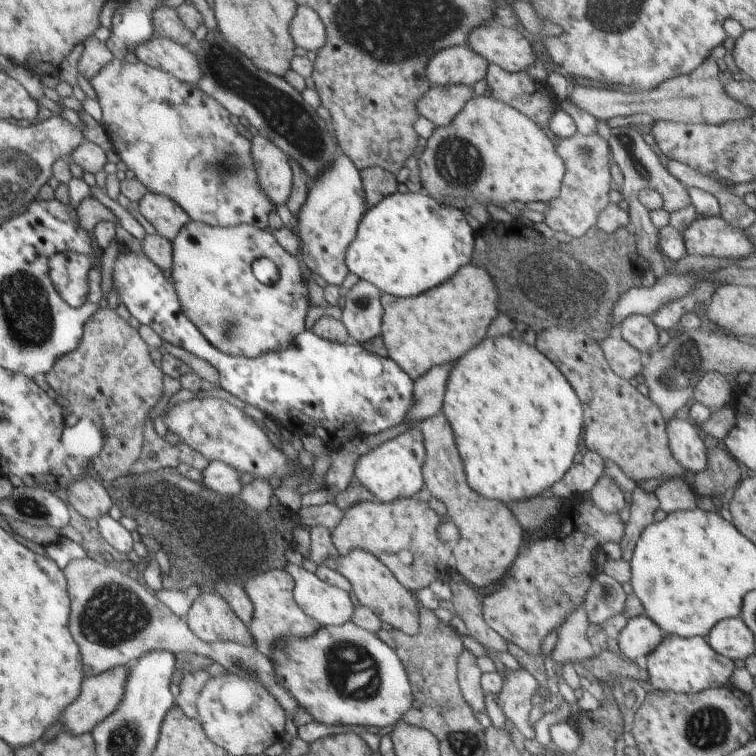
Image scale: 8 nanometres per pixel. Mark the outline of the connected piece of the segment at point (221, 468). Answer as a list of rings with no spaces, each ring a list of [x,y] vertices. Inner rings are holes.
[[[209,461],[208,466],[202,472],[201,482],[212,492],[216,492],[220,496],[236,496],[238,492],[242,492],[244,485],[240,480],[240,472],[234,470],[232,466],[228,466],[226,462]]]

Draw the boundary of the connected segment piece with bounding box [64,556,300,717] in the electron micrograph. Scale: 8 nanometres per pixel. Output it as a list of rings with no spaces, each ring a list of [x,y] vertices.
[[[90,556],[84,560],[72,560],[64,568],[68,594],[72,600],[70,634],[80,648],[84,674],[98,676],[116,666],[127,666],[152,650],[168,650],[174,656],[207,656],[219,669],[242,676],[250,682],[262,684],[284,708],[288,717],[296,714],[300,704],[278,682],[274,664],[256,646],[248,647],[235,642],[204,642],[190,630],[184,617],[179,617],[164,605],[143,582],[131,578],[124,571],[102,564]]]

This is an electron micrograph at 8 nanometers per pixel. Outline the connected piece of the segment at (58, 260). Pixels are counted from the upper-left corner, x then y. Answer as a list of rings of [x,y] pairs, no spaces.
[[[67,250],[48,258],[48,275],[58,295],[73,308],[87,301],[88,272],[96,262],[94,256],[84,256]]]

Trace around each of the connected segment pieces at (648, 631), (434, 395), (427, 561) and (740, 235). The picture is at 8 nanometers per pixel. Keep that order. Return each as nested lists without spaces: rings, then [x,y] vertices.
[[[640,615],[627,619],[617,642],[626,658],[636,661],[656,650],[663,637],[664,632],[655,622],[646,615]]]
[[[454,363],[434,366],[416,380],[412,396],[414,404],[406,412],[401,424],[420,425],[426,418],[432,418],[442,411],[442,402],[448,384],[448,374],[454,368]]]
[[[418,496],[398,498],[389,503],[366,501],[350,506],[343,512],[330,538],[340,555],[346,556],[354,548],[374,554],[394,573],[402,586],[415,593],[435,580],[447,577],[452,547],[438,538],[438,526],[442,520]]]
[[[721,216],[718,218],[696,217],[696,220],[682,234],[687,254],[694,254],[700,258],[747,258],[750,252],[754,252],[754,242],[748,240],[744,230],[740,230],[740,226],[732,226],[728,218]]]

